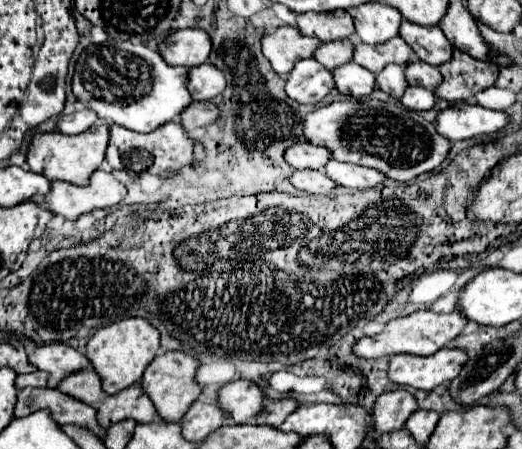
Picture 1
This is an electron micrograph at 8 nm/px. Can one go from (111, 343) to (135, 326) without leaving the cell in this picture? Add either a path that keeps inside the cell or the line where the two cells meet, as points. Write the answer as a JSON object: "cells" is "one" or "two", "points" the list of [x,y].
{"cells":"one","points":[[129,342]]}

